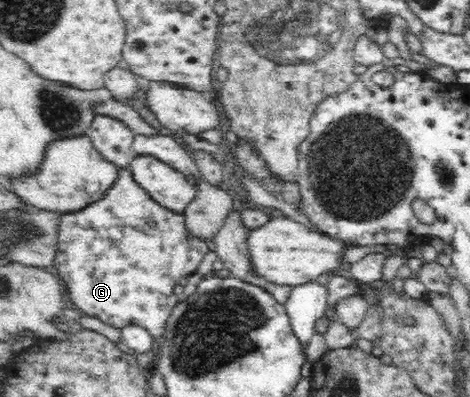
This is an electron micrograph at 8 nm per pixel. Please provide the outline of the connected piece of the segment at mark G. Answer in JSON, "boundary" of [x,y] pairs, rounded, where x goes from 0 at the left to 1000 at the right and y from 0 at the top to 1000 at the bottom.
{"boundary":[[[272,418],[251,421],[247,431],[245,458],[215,504],[166,531],[134,534],[126,635],[111,680],[136,705],[151,761],[166,773],[166,783],[247,829],[300,821],[317,831],[328,854],[343,859],[355,806],[383,758],[377,708],[387,695],[415,688],[445,622],[440,605],[398,577],[394,534],[368,534],[326,504],[287,453]]]}

